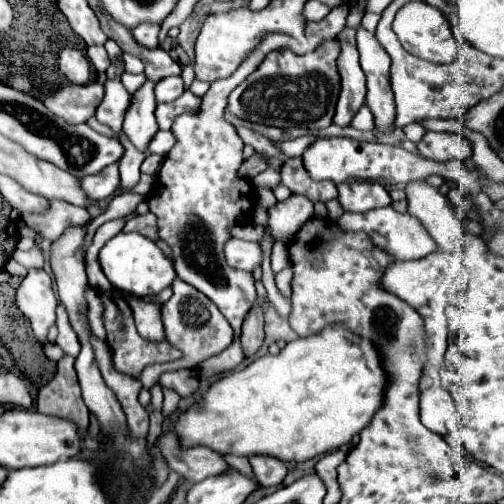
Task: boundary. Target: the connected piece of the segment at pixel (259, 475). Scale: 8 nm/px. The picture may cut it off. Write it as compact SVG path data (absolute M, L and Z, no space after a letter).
M251 456L249 458L251 466L253 466L253 472L255 472L255 478L259 482L259 486L263 488L275 488L283 482L285 474L287 474L287 468L281 460L277 458L269 458L269 456Z

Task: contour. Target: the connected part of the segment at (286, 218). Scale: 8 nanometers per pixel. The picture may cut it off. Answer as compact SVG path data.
M293 194L285 202L277 202L269 210L269 232L275 240L289 242L305 222L313 218L313 202L305 196Z

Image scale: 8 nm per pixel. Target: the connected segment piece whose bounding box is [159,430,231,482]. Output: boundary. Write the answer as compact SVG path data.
M171 430L167 436L159 440L161 452L169 464L171 470L181 474L189 482L201 482L209 476L221 476L231 470L231 466L225 462L225 458L211 448L195 446L189 450L181 450L177 446L175 432Z

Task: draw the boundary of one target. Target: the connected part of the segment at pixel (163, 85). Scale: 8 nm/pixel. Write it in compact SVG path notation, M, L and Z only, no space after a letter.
M179 76L163 78L155 84L155 100L157 102L171 102L177 100L185 92L185 84Z

